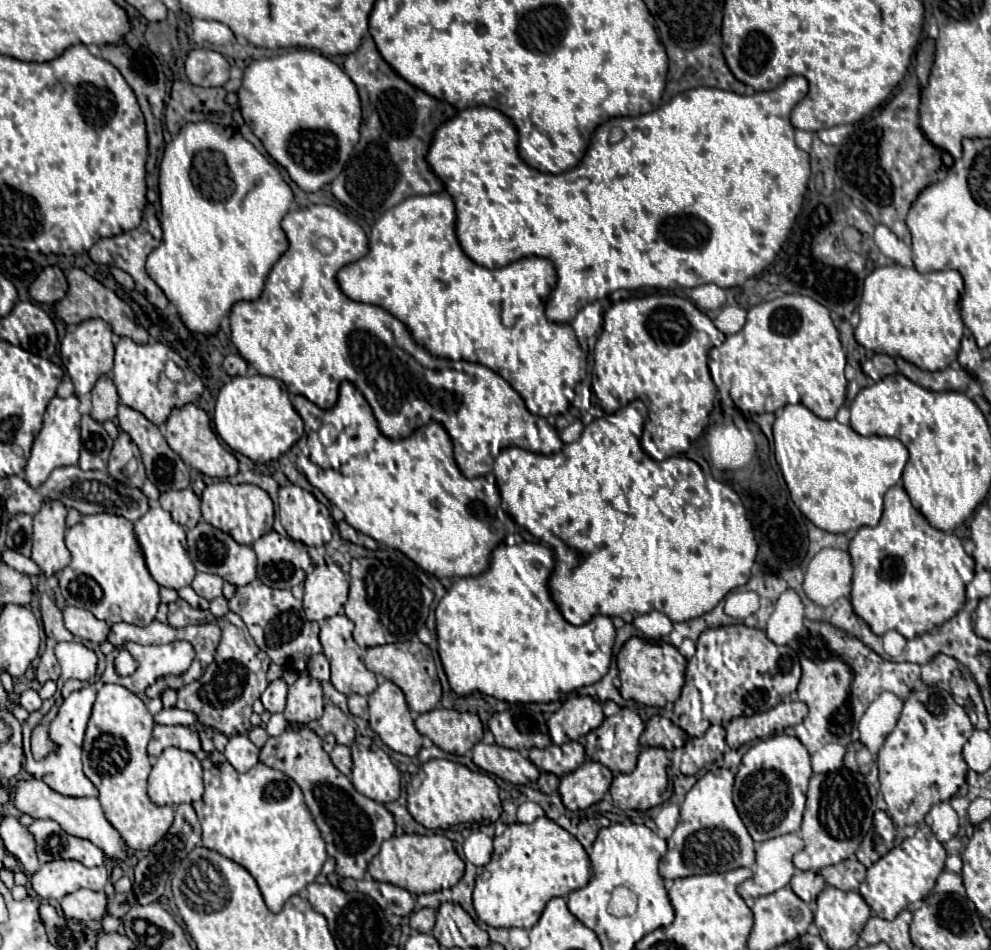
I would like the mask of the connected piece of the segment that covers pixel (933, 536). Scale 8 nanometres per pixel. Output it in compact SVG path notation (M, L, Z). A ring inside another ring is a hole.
M900 484L886 492L880 522L876 526L862 526L850 540L848 552L854 566L852 608L876 636L896 630L909 640L944 624L964 606L966 584L974 578L974 560L966 554L962 541L953 533L932 528L910 504ZM886 588L890 588L892 594L898 592L898 598L886 598Z

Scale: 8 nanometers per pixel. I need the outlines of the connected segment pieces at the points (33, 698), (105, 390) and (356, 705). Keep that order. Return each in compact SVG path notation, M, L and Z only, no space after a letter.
M24 690L20 694L20 706L26 708L28 712L34 712L34 710L38 710L42 706L42 698L38 696L36 690Z
M100 376L96 386L92 388L92 412L90 416L98 422L112 420L116 416L118 394L110 376Z
M352 694L352 696L348 696L348 708L350 708L350 712L354 714L354 716L366 716L366 712L368 712L368 702L366 702L366 698L364 696L358 696L358 694Z

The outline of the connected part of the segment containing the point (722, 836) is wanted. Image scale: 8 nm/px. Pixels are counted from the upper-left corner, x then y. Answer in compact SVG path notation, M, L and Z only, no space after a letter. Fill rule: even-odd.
M726 770L726 778L716 776L712 772L706 772L686 794L682 806L680 806L680 822L674 830L674 834L668 838L668 854L660 862L660 876L662 878L684 878L694 874L710 874L710 872L728 872L740 866L754 866L754 840L750 840L750 834L732 802L732 786L734 786L734 774Z

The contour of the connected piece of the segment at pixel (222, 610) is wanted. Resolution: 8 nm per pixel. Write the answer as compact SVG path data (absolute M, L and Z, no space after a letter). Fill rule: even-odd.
M218 596L218 598L210 600L210 612L212 612L216 618L224 616L224 614L228 612L228 600L226 600L224 596Z

